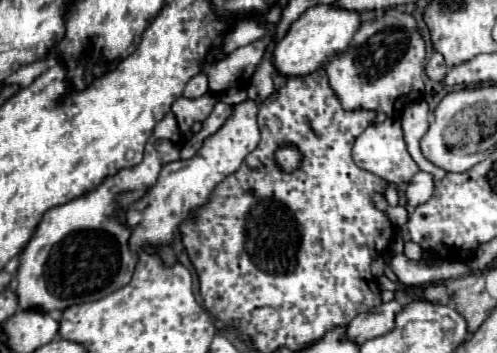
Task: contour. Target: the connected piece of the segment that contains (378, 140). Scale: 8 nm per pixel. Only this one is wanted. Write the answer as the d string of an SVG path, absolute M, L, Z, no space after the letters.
M387 118L381 124L371 124L363 130L363 134L355 140L353 146L353 160L359 168L387 180L389 184L407 184L417 172L419 166L413 162L413 158L407 152L405 140L403 140L403 130L401 130L401 122L397 118Z

